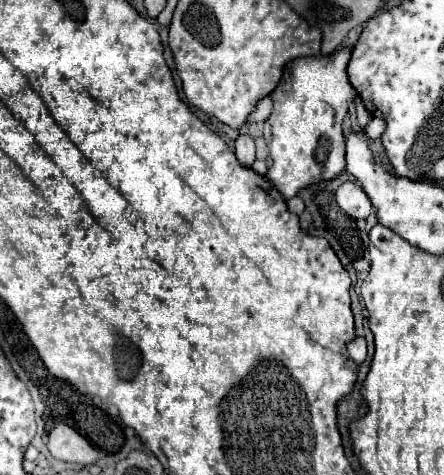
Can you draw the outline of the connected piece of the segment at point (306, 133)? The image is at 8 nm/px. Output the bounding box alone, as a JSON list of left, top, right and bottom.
[264,49,356,199]

